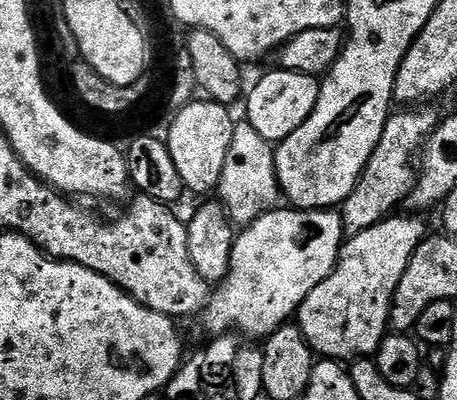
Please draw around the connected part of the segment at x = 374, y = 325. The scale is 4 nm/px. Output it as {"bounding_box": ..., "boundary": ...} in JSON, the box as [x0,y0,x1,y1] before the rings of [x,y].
{"bounding_box":[296,214,427,362],"boundary":[[[401,214],[390,215],[375,226],[349,236],[341,245],[333,273],[307,294],[298,308],[296,323],[318,357],[334,362],[369,358],[385,339],[399,278],[407,270],[411,254],[427,236],[420,215],[397,215]]]}

